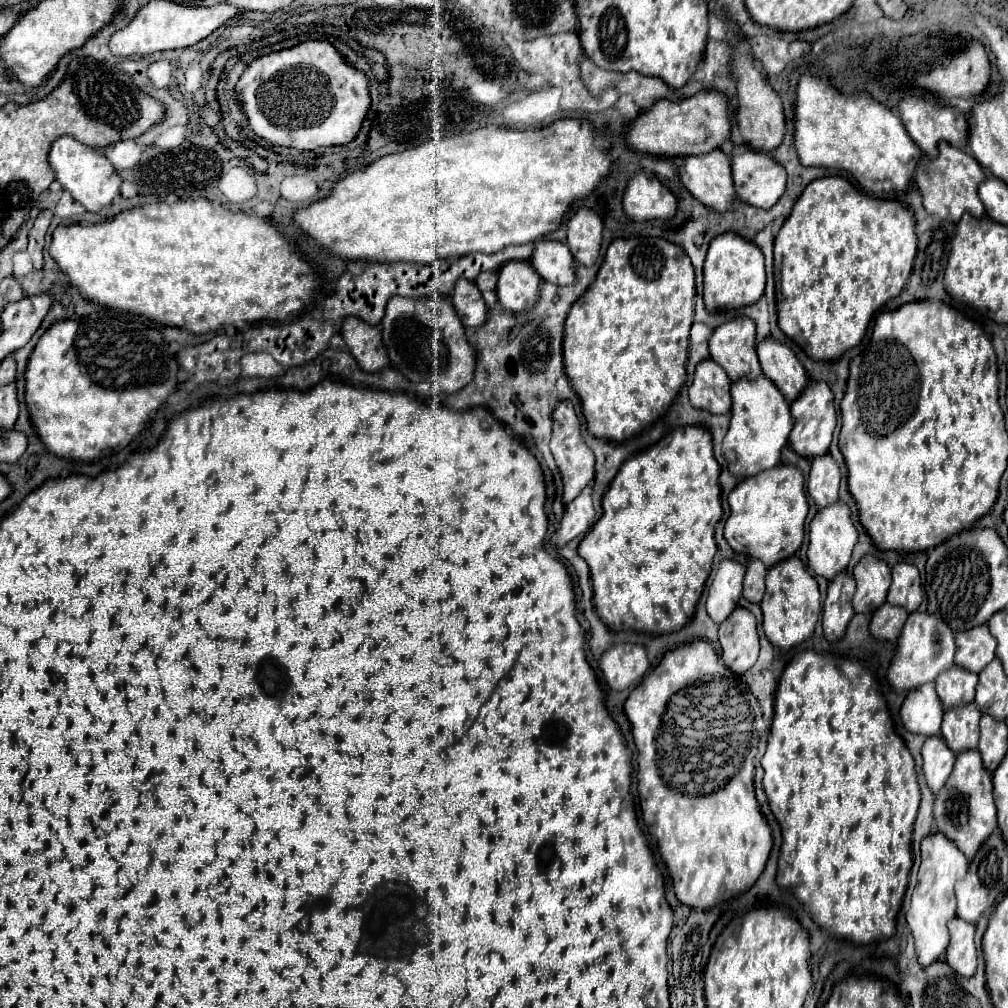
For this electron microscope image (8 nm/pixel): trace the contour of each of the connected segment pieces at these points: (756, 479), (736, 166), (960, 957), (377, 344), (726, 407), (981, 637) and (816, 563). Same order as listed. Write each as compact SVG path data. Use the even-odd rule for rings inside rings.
M778 463L772 469L746 477L728 495L728 505L730 517L724 527L724 537L736 553L760 557L768 567L772 567L776 561L788 559L800 549L808 499L804 493L804 477L798 467Z
M734 145L730 163L736 197L740 201L760 209L770 209L784 193L784 169L782 165L776 165L770 155L762 151L754 153L744 145Z
M954 917L948 921L950 945L946 949L948 965L962 977L972 977L976 971L976 943L974 943L974 925Z
M346 317L340 333L350 349L350 355L358 361L362 371L376 373L388 365L388 355L378 327L368 325L358 317Z
M704 359L696 365L694 381L688 393L694 407L708 409L710 413L730 413L730 377L712 359Z
M978 625L968 631L956 633L956 657L954 663L968 671L980 673L996 651L996 639L990 635L988 625Z
M836 501L836 503L820 509L810 523L810 545L808 545L808 565L810 565L810 569L816 575L822 575L830 581L836 573L846 569L856 541L858 541L858 531L852 525L850 509L848 509L846 503Z

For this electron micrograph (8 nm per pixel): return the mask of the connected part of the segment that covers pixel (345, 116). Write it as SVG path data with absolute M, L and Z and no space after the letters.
M304 41L290 49L258 57L246 67L240 79L246 79L246 87L238 93L238 101L248 119L248 127L258 137L274 145L296 147L300 151L350 143L360 131L362 119L370 107L366 75L348 65L344 57L326 41Z

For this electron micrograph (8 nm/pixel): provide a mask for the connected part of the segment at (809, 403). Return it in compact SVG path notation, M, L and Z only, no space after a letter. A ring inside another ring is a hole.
M812 381L804 391L792 401L792 417L794 417L794 429L790 431L790 447L804 457L816 457L824 455L830 447L832 433L836 427L836 411L834 411L834 395L830 387L824 381Z

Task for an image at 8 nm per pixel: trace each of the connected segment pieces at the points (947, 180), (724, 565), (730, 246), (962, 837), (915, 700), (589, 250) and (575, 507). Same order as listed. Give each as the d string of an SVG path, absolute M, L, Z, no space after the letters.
M946 141L938 143L938 155L936 157L920 157L914 181L924 197L924 209L930 215L936 215L940 219L958 221L964 211L970 211L974 217L984 215L984 205L976 193L978 183L986 179L984 169L978 165L978 161L964 149L948 145Z
M722 559L716 571L716 577L708 591L706 609L708 615L720 623L724 621L732 609L738 605L738 599L742 597L742 579L744 579L746 567L734 559Z
M722 233L710 241L704 261L704 303L708 311L752 305L762 297L764 285L764 255L758 245L738 233Z
M976 749L958 753L952 775L946 785L934 795L934 825L964 853L966 859L976 855L976 849L990 837L996 827L996 805L992 799L992 777L982 765Z
M932 681L924 683L920 689L908 691L904 705L900 709L902 725L910 733L936 735L940 731L942 715L944 715L944 707Z
M580 207L566 223L566 245L580 265L592 267L602 243L602 219L586 207Z
M584 487L584 491L566 505L566 513L560 521L558 531L552 535L552 543L564 547L568 541L586 533L594 521L594 507L592 507L592 489Z

